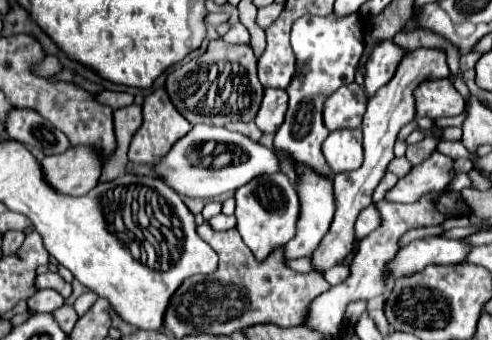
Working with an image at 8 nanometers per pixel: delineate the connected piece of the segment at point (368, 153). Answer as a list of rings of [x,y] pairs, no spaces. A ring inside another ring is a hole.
[[[418,48],[410,54],[406,54],[394,74],[394,78],[380,90],[376,96],[368,100],[368,108],[362,120],[362,132],[364,132],[364,162],[358,170],[352,172],[342,172],[334,176],[334,194],[336,194],[336,214],[332,220],[332,226],[328,234],[322,238],[320,246],[314,250],[312,266],[314,272],[324,274],[328,268],[340,264],[350,252],[354,244],[354,222],[360,210],[372,204],[372,190],[380,182],[380,178],[386,172],[388,162],[394,158],[394,142],[402,126],[414,120],[416,116],[416,102],[414,102],[414,90],[426,82],[426,80],[436,80],[436,78],[448,78],[448,64],[446,64],[446,54],[436,48]]]

